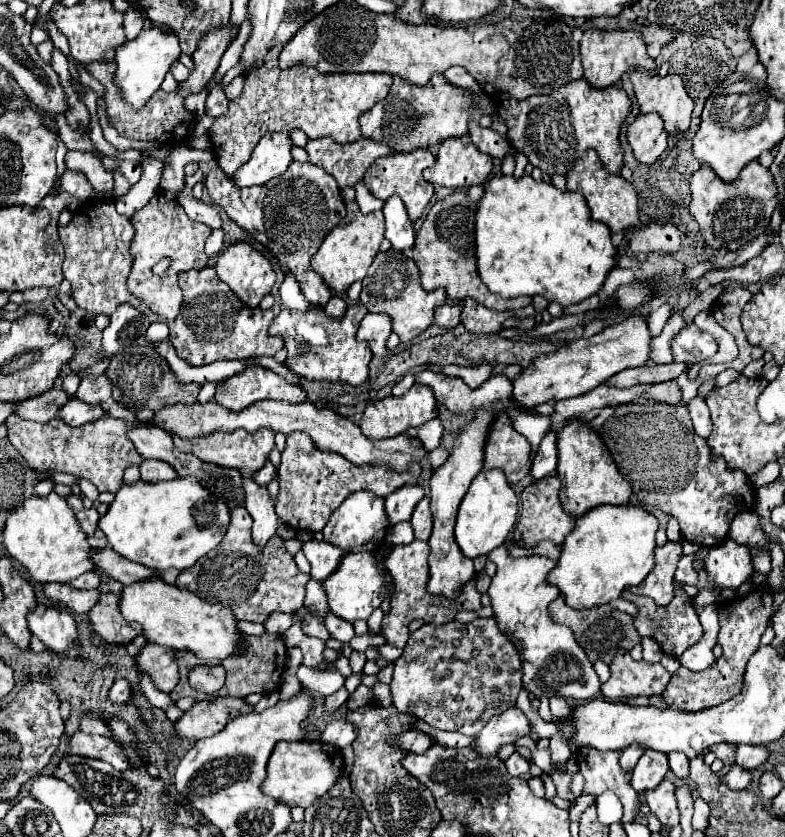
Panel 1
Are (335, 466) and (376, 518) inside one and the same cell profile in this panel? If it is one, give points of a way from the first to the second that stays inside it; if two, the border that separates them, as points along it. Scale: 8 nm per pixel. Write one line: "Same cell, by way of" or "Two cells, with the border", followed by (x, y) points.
Two cells, with the border (323, 532), (323, 528), (328, 524), (330, 515), (356, 491), (371, 491), (378, 495), (379, 498), (385, 498)

